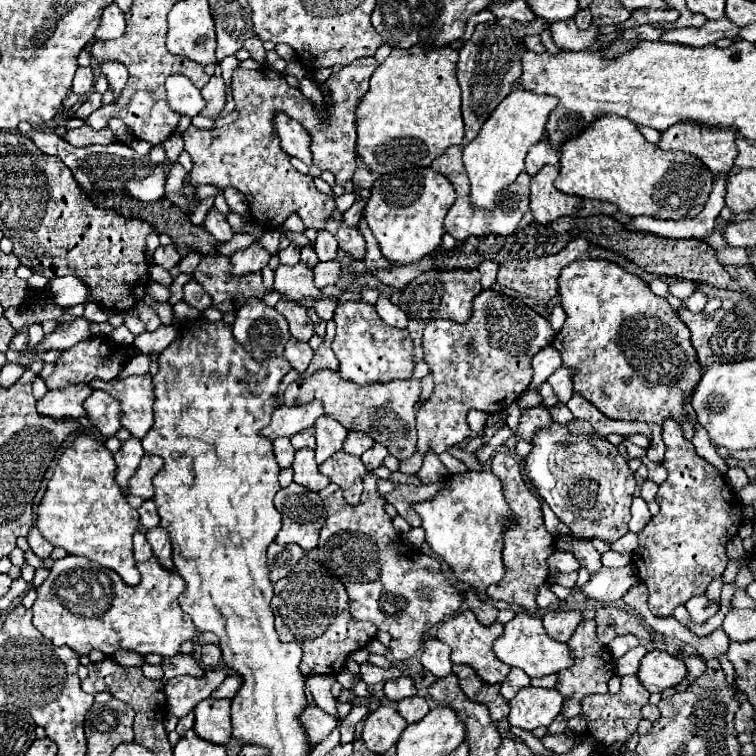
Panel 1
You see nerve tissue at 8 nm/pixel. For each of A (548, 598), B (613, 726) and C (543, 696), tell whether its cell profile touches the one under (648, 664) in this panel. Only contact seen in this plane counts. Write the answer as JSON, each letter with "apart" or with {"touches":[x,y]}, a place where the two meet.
{"A":"apart","B":{"touches":[642,684]},"C":"apart"}

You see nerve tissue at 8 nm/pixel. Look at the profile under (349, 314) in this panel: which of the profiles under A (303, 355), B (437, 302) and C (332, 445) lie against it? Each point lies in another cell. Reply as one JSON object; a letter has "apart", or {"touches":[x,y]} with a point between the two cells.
{"A":"apart","B":{"touches":[412,343]},"C":"apart"}

